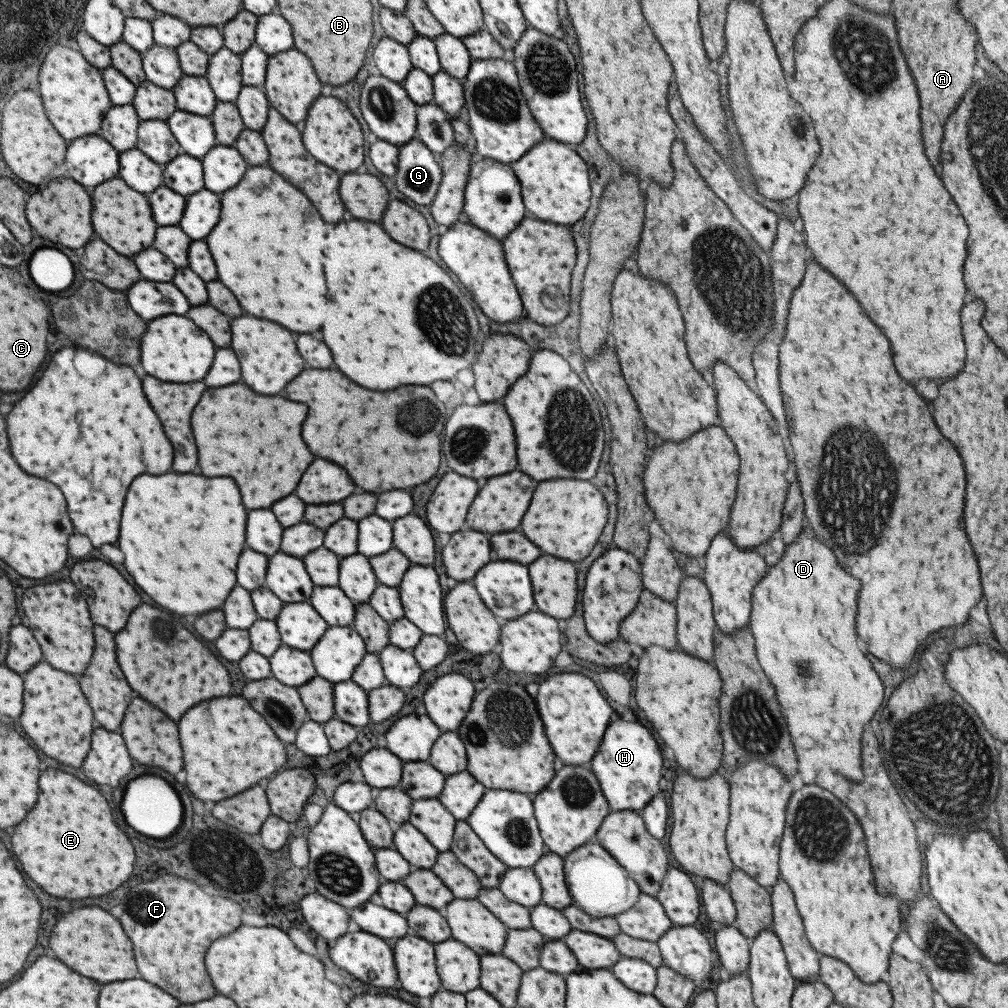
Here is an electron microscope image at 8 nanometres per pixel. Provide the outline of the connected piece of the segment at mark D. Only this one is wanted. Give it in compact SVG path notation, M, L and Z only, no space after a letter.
M803 527L801 529L801 533L799 535L795 536L795 541L791 541L789 545L785 545L785 549L783 549L783 555L781 555L781 559L777 559L777 563L775 565L771 565L771 567L767 566L767 571L765 571L765 575L763 575L763 579L759 579L755 585L753 585L753 589L751 589L751 612L749 613L749 628L750 633L753 638L754 642L754 651L756 654L756 660L758 661L758 664L760 665L760 668L762 671L767 675L767 679L769 679L769 682L775 686L775 697L777 698L777 702L779 702L779 706L781 706L781 714L783 714L783 718L785 718L785 722L787 722L787 728L789 728L789 736L791 736L791 740L793 740L793 746L797 748L795 752L797 752L797 760L801 760L801 770L798 770L797 772L800 773L801 780L804 781L804 784L813 784L813 779L815 779L815 776L813 776L813 768L831 768L833 772L837 772L837 774L841 774L841 776L844 776L845 778L851 778L853 782L857 782L861 780L861 766L859 766L859 734L861 734L861 728L867 724L867 720L873 716L873 712L877 710L877 706L879 706L879 702L881 702L881 698L883 698L883 688L881 688L881 680L877 680L877 674L875 674L875 670L869 666L871 662L863 656L863 652L857 648L857 636L855 636L855 626L853 626L853 618L855 618L855 598L857 598L857 592L859 592L859 584L857 584L857 578L853 578L851 574L847 574L837 562L835 562L835 556L833 556L833 552L827 548L827 546L823 546L817 538L813 538L813 532L809 530L809 528Z

